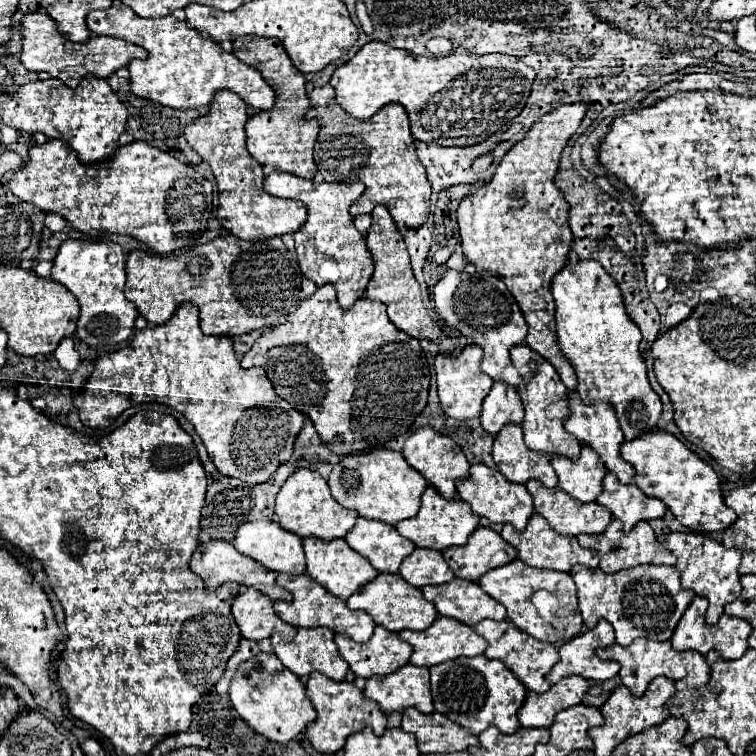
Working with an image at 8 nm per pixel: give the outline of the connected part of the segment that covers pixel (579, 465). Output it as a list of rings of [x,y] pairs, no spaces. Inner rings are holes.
[[[582,445],[582,453],[576,461],[562,455],[552,455],[552,465],[558,475],[558,487],[582,503],[596,501],[602,493],[602,479],[606,475],[604,463],[592,451]]]

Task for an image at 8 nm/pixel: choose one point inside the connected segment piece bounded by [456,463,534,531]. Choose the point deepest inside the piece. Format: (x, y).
(489, 493)

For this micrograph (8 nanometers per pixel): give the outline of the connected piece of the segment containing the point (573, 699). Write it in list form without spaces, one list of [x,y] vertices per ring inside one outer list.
[[[570,675],[560,683],[552,685],[546,693],[528,693],[522,709],[518,711],[518,721],[522,727],[550,727],[554,715],[562,709],[582,703],[588,691],[588,681],[580,675]]]

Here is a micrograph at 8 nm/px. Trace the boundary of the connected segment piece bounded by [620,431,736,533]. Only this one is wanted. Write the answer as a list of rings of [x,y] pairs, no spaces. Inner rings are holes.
[[[650,431],[638,439],[624,441],[620,455],[634,467],[634,483],[650,497],[660,497],[674,517],[692,531],[714,533],[736,521],[734,509],[724,505],[716,471],[668,431]]]

